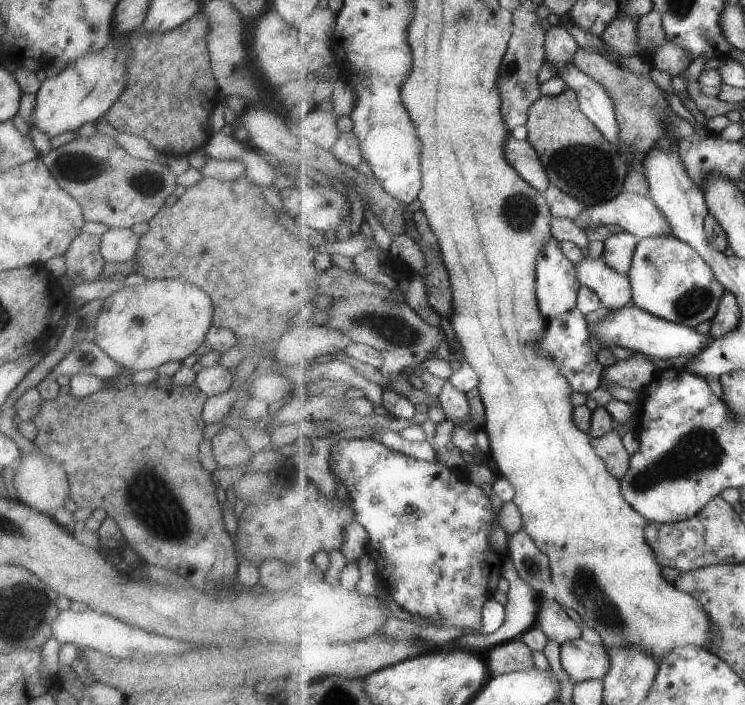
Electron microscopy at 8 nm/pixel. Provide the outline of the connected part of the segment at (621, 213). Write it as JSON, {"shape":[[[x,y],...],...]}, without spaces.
{"shape":[[[625,192],[605,204],[588,208],[590,224],[617,225],[639,239],[653,236],[676,236],[667,214],[649,196]]]}

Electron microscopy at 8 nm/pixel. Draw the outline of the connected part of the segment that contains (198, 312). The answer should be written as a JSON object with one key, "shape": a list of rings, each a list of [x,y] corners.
{"shape":[[[181,277],[149,279],[136,286],[124,285],[103,300],[92,342],[131,372],[156,370],[161,364],[180,362],[193,354],[212,326],[212,315],[209,296],[195,284]]]}

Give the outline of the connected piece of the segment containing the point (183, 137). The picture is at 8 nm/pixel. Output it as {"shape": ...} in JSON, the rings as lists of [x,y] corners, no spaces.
{"shape":[[[196,13],[187,21],[167,30],[167,32],[153,32],[149,36],[133,36],[133,50],[127,58],[127,84],[125,90],[114,104],[103,114],[103,118],[119,133],[131,134],[147,140],[157,153],[165,156],[183,154],[187,156],[192,151],[200,150],[206,143],[212,131],[209,129],[209,112],[219,102],[218,92],[213,70],[207,50],[207,34],[209,28],[205,16]]]}

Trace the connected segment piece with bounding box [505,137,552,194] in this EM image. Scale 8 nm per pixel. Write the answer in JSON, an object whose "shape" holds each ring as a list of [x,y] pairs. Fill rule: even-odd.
{"shape":[[[513,137],[505,148],[505,154],[509,164],[520,173],[521,178],[536,190],[544,194],[552,186],[537,150],[528,140],[521,141]]]}

